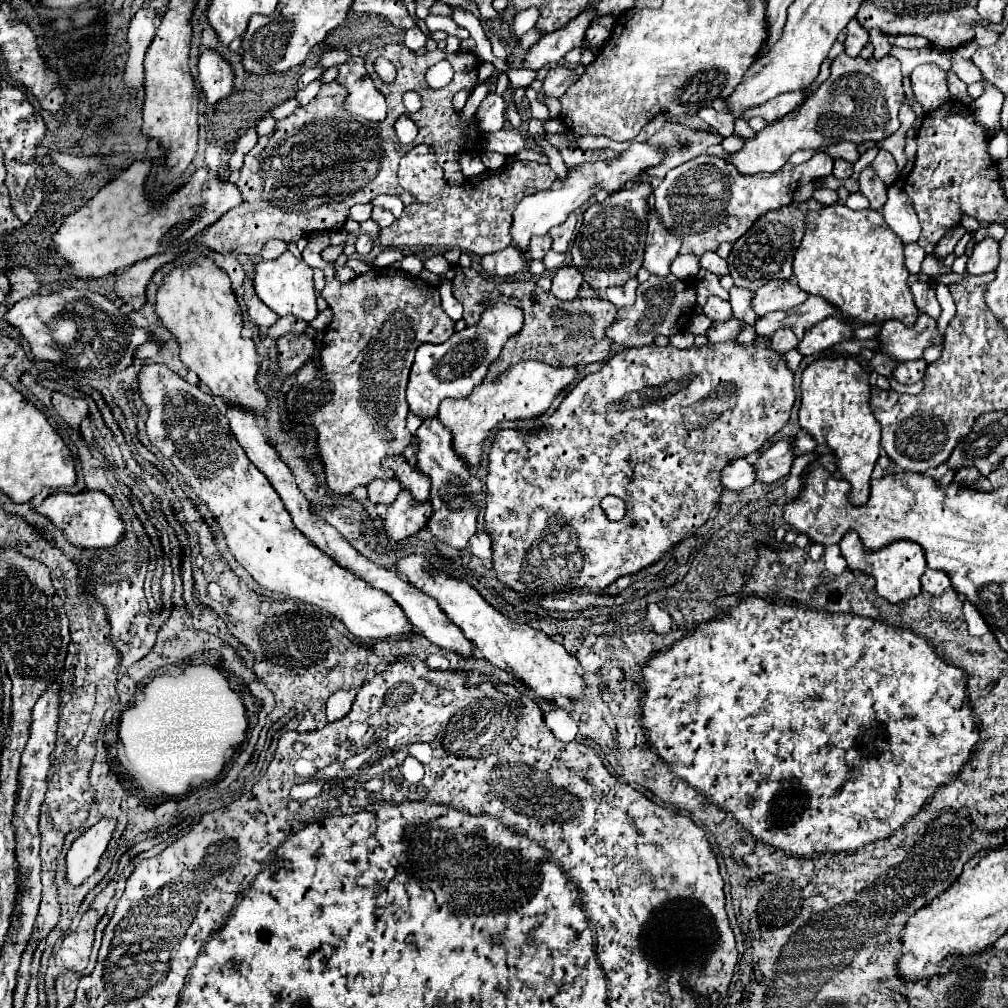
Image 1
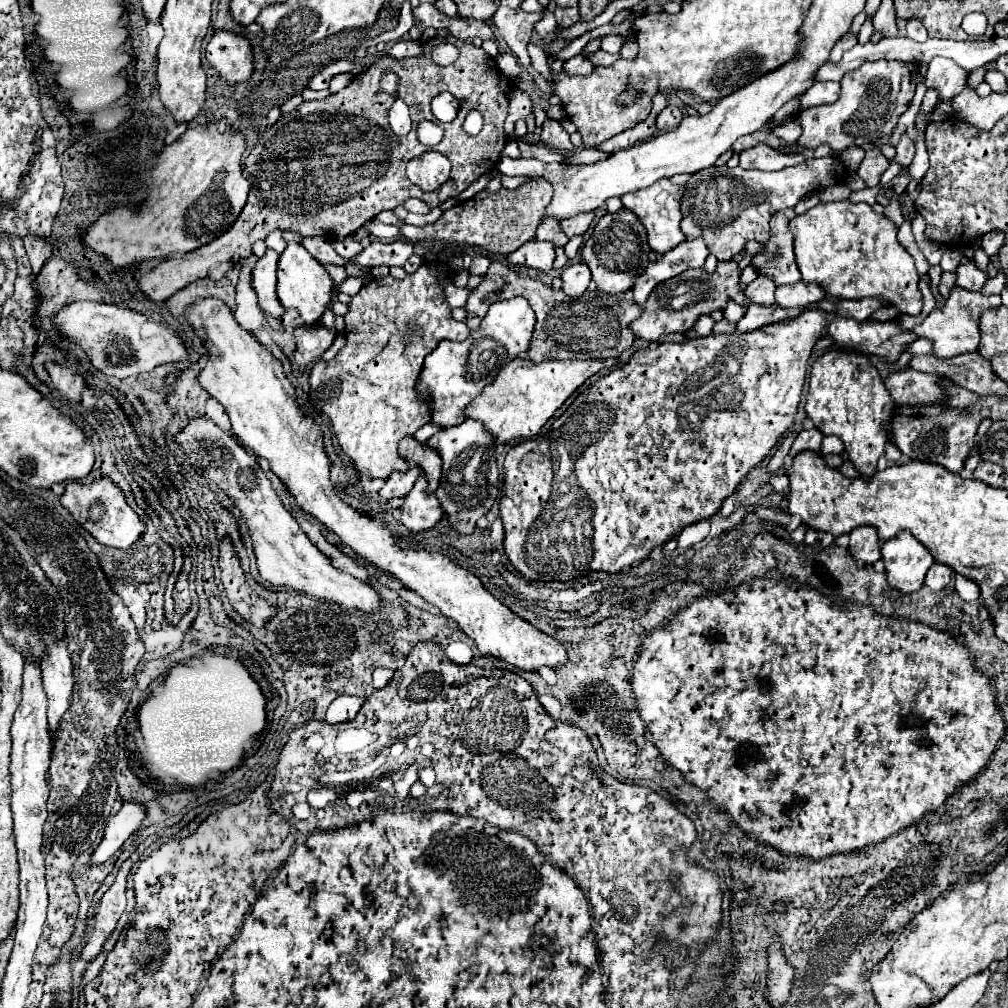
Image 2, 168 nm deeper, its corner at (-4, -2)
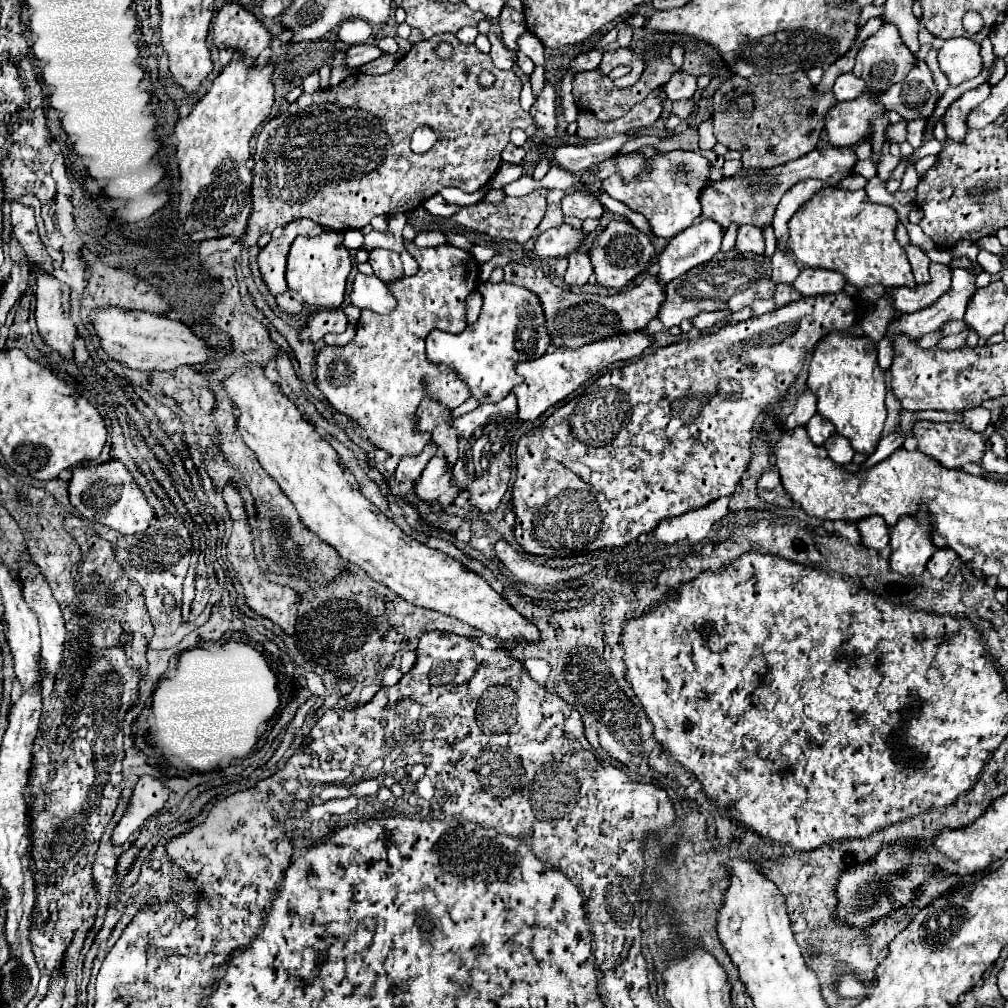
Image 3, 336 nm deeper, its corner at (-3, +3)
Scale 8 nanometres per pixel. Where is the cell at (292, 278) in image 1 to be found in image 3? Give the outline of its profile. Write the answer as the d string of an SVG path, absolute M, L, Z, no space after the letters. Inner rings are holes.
M324 231L318 237L296 237L288 253L286 283L290 291L302 295L308 307L336 309L344 301L344 287L350 269L350 251L344 247L342 233Z

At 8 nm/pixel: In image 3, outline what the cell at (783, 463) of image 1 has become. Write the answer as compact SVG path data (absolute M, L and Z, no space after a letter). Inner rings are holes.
M814 415L808 423L806 423L806 431L808 431L808 437L816 443L816 445L822 445L832 433L834 433L834 425L826 423L826 419L822 419L822 415Z

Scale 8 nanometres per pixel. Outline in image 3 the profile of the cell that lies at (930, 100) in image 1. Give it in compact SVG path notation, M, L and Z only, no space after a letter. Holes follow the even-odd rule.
M948 39L938 51L938 63L942 73L948 77L950 85L956 87L972 77L978 77L982 71L980 45L972 39Z

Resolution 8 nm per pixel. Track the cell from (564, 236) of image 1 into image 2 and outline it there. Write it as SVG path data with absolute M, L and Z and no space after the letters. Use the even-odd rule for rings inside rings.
M595 212L579 214L579 216L573 216L573 218L561 220L561 228L563 228L563 232L565 232L569 238L573 238L573 236L577 236L577 234L585 234L585 232L589 230L593 218L595 218Z

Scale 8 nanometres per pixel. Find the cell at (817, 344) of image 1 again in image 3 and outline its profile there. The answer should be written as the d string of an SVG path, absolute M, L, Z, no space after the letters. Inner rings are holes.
M952 269L952 285L950 285L950 291L946 291L942 295L942 299L938 299L934 305L930 305L926 309L920 309L920 311L914 311L914 313L902 313L902 315L894 317L888 323L886 335L880 341L874 341L874 347L878 351L878 365L884 371L890 369L890 365L892 365L894 359L894 341L896 341L896 337L906 335L912 341L916 341L916 339L920 339L920 337L924 337L928 333L938 331L948 321L962 319L962 315L966 311L966 303L970 301L970 295L974 295L974 291L976 291L976 275L970 269Z

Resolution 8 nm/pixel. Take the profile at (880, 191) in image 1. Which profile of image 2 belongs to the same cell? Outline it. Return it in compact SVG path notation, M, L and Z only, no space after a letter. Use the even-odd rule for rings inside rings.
M875 144L871 150L865 152L865 158L863 158L857 174L865 180L867 186L877 186L881 174L887 170L887 166L889 166L889 160L883 156L881 146Z

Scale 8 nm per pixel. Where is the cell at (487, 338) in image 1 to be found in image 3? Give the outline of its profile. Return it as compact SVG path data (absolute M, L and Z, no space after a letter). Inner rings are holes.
M486 281L478 291L484 299L480 319L458 335L432 331L426 337L426 355L432 363L446 363L450 369L454 369L456 375L468 385L470 395L484 405L502 401L512 387L522 381L522 377L518 377L514 371L514 363L542 357L550 347L550 339L544 327L542 307L534 293L504 281Z

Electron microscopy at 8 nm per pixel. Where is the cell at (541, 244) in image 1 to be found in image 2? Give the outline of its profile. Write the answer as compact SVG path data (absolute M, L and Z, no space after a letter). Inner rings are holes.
M545 218L545 220L541 222L541 226L537 228L535 240L549 240L549 242L553 242L555 246L565 246L569 238L567 238L565 232L559 228L559 222L557 222L557 220Z

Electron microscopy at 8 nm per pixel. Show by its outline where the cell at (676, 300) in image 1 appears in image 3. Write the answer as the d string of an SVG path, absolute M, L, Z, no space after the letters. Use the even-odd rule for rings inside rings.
M734 249L720 251L704 265L698 265L664 285L664 303L658 311L658 319L670 329L684 319L694 319L702 311L734 313L748 307L754 299L772 299L774 283L770 281L770 271L770 259L764 259L758 253L736 253Z

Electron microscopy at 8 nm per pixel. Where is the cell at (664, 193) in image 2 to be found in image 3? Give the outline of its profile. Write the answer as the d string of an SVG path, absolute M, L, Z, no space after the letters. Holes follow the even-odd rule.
M670 151L658 155L658 163L654 163L654 171L650 171L650 175L642 175L642 179L634 179L634 183L626 185L622 183L622 179L618 179L618 175L612 175L602 181L602 189L610 197L626 203L630 209L642 213L656 237L672 239L680 231L688 229L700 215L698 195L710 179L708 167L708 159L698 151Z

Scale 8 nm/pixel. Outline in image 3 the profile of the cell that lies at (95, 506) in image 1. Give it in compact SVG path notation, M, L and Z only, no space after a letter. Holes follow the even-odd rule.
M108 461L96 467L76 467L68 485L70 503L80 511L88 521L102 523L122 535L134 535L148 529L150 519L154 517L152 507L148 505L144 493L134 483L130 471L120 461Z

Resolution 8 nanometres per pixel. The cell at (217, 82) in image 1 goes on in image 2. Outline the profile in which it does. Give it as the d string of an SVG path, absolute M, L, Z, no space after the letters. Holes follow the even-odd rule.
M215 30L213 38L205 48L209 64L229 84L247 80L253 74L253 48L251 42L229 30Z

